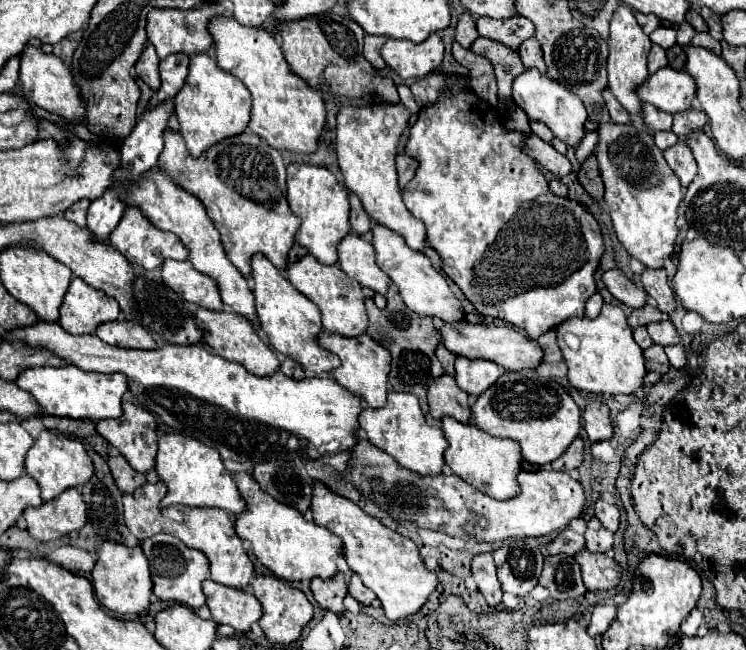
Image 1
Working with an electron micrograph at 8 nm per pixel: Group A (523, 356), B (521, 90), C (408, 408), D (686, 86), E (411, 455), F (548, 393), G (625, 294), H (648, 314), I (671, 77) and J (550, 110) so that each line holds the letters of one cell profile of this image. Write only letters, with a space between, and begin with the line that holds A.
A
B J
C E
D I
F
G
H

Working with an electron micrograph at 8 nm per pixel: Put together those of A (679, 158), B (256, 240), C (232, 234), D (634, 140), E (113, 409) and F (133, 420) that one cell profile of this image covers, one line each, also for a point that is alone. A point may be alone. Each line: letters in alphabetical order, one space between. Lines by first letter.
A
B C
D
E
F

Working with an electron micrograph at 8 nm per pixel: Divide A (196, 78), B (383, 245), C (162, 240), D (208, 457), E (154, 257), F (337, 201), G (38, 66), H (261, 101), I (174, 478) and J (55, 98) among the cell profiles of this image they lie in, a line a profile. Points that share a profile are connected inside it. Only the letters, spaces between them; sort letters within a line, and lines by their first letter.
A
B
C E
D I
F
G J
H

